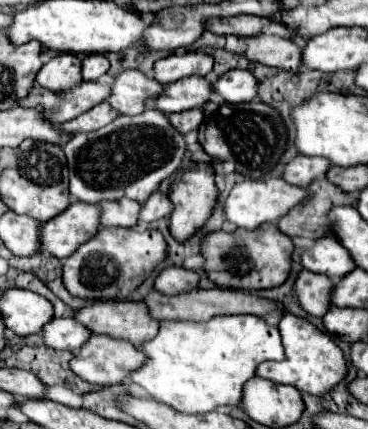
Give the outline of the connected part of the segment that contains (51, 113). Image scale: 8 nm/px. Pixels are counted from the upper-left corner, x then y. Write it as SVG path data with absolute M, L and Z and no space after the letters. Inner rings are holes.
M83 81L83 83L77 85L75 89L69 89L69 91L57 91L57 93L45 89L45 87L35 85L35 87L29 91L29 95L27 95L25 99L19 101L19 105L21 105L21 107L37 107L37 105L41 105L41 107L45 109L45 117L47 117L49 121L61 125L61 123L71 121L73 117L77 117L77 115L89 111L93 105L103 103L103 101L109 97L109 89L111 89L109 85L103 85L103 83L97 83L97 81Z

